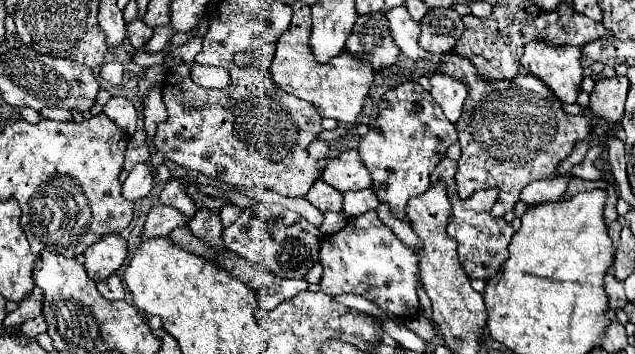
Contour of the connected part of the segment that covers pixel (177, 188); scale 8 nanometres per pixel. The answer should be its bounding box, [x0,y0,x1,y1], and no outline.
[160,179,196,217]

